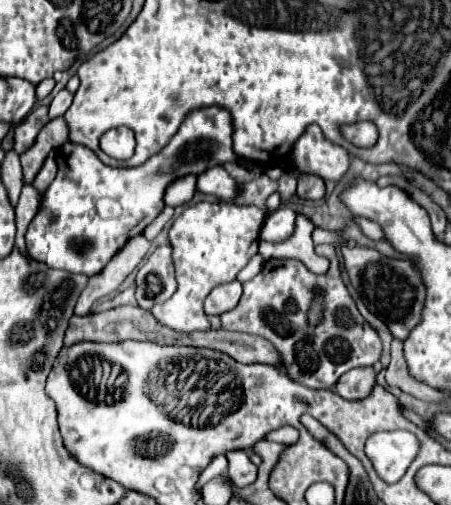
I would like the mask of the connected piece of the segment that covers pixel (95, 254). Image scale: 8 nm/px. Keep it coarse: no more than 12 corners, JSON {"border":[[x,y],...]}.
{"border":[[195,109],[141,167],[85,145],[25,233],[29,257],[97,275],[161,213],[167,183],[237,159],[231,115]]}

